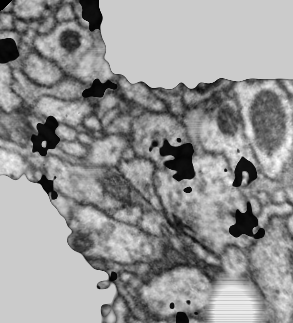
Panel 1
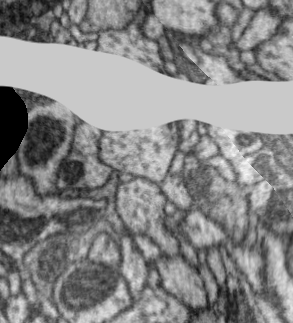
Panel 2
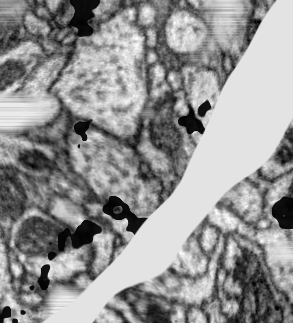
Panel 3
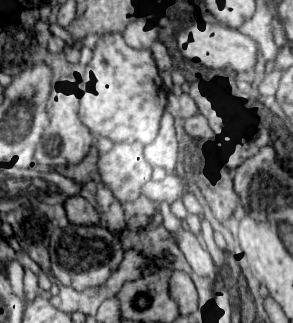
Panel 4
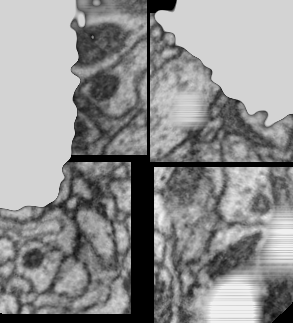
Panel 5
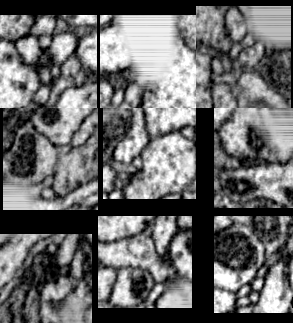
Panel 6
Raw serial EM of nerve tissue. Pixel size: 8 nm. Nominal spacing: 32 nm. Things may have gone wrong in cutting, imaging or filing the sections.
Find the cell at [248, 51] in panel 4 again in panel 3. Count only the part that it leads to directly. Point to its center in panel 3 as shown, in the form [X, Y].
[187, 34]

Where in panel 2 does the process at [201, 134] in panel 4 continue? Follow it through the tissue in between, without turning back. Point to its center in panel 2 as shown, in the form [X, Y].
[217, 162]

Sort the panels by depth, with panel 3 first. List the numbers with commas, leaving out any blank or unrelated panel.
3, 6, 2, 5, 1, 4

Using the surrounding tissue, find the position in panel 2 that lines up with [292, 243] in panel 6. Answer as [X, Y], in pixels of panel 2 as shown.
[23, 279]

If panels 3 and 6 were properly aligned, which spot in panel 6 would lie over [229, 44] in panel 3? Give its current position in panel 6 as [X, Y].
[55, 60]

